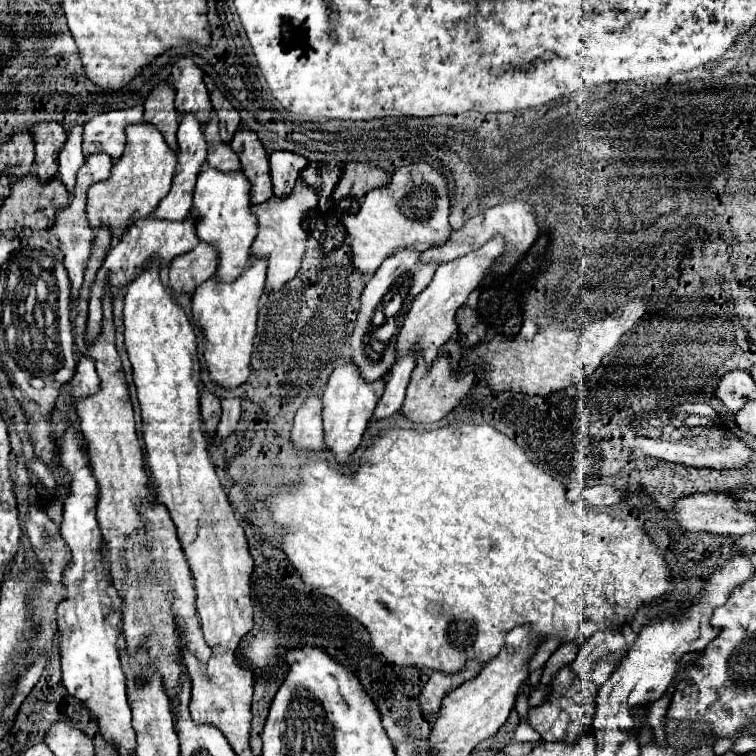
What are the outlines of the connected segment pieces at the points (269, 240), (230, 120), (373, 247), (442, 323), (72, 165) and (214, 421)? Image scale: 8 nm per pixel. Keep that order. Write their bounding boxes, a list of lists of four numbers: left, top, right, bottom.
[[251,178,319,292],[217,108,241,142],[309,166,451,274],[397,236,507,362],[59,124,85,194],[201,386,221,436]]

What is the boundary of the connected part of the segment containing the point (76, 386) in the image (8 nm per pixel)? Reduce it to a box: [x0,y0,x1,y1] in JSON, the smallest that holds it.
[71,358,99,396]

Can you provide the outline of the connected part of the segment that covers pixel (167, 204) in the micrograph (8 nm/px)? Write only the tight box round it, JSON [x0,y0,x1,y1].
[153,114,207,220]

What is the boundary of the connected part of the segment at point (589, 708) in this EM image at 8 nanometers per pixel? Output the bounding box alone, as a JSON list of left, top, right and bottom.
[527,664,597,744]

